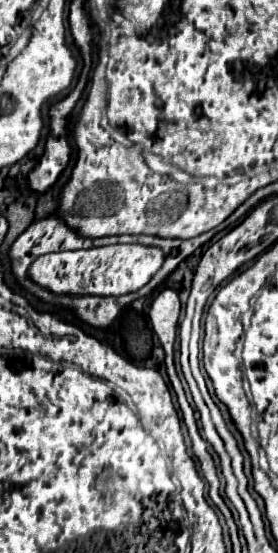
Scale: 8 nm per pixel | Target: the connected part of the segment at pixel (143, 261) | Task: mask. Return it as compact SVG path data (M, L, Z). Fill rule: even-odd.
M107 245L85 251L63 251L37 257L27 275L33 283L55 295L95 295L95 297L119 297L139 291L161 269L165 253L157 247L145 245Z

